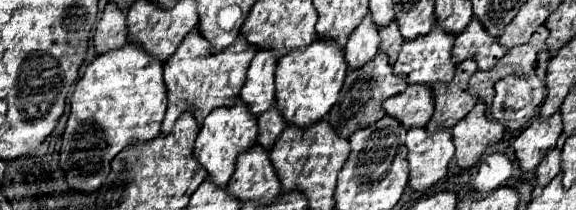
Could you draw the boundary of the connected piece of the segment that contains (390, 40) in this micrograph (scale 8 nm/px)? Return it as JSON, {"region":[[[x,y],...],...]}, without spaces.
{"region":[[[394,21],[390,23],[390,27],[382,27],[382,31],[380,31],[380,51],[388,55],[390,65],[396,63],[402,41],[404,41],[404,39],[402,39],[402,35],[400,35],[400,31],[398,31],[398,25],[396,25]]]}

